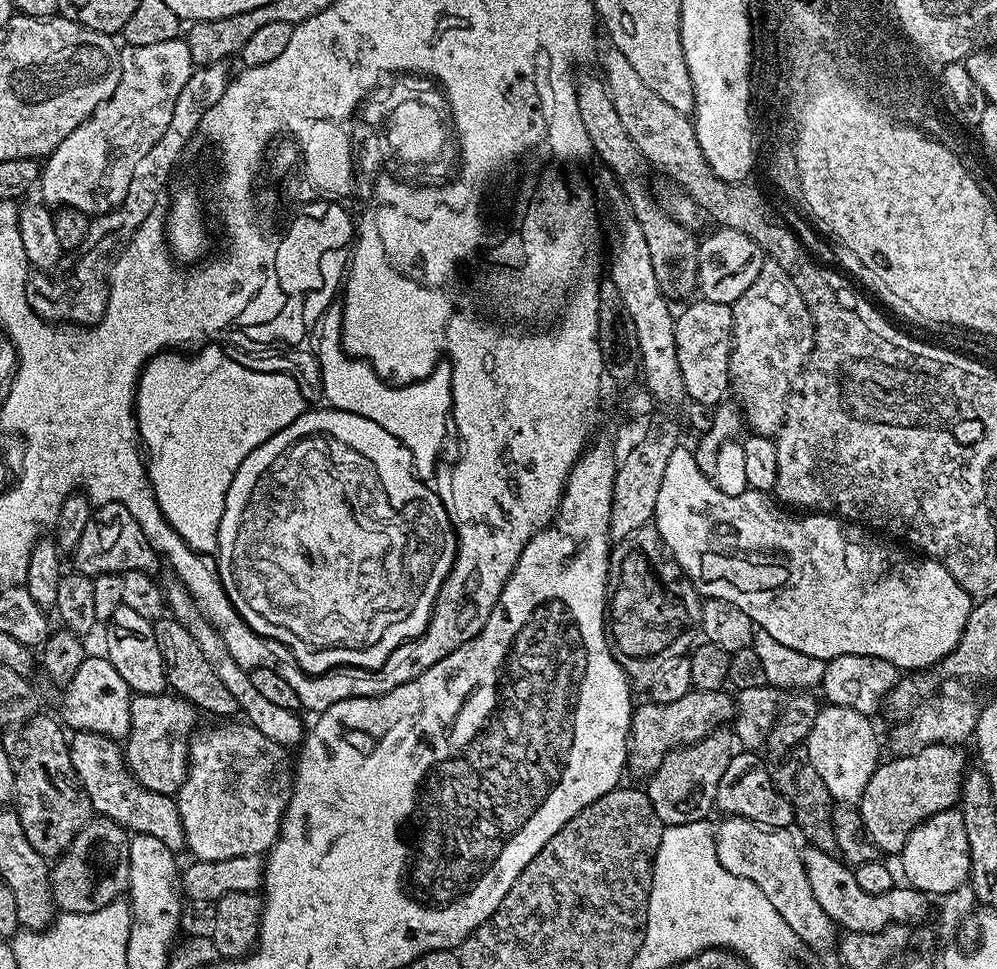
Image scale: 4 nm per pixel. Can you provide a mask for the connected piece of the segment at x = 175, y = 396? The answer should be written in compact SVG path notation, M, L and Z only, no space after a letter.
M204 352L204 356L196 354L196 360L176 360L176 356L160 356L156 364L145 364L144 371L140 373L140 379L136 386L134 397L134 424L138 429L139 439L144 439L143 447L146 449L146 471L148 479L152 482L152 495L159 515L163 517L169 528L188 543L188 546L201 554L212 554L216 552L216 531L221 521L221 507L224 504L224 488L227 488L229 479L233 477L237 464L241 457L254 446L260 446L270 434L282 430L286 426L295 424L296 419L304 414L301 411L299 392L296 385L287 376L256 376L254 372L244 371L225 360L220 352Z

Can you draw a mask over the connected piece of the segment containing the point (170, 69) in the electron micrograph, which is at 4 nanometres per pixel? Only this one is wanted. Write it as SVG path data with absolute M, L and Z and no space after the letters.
M183 39L157 42L155 46L125 47L120 53L120 77L114 94L110 94L110 98L94 110L90 119L79 124L74 134L62 138L60 145L43 161L38 181L39 199L48 206L72 207L89 218L114 211L126 198L130 178L134 178L134 166L146 158L154 142L158 142L166 126L170 126L174 102L178 102L178 94L182 86L186 86L193 70L190 50Z

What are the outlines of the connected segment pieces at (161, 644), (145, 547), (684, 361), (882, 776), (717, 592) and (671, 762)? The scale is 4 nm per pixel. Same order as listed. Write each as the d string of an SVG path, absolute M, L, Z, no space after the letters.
M161 618L153 623L152 629L154 638L158 638L158 650L162 650L168 688L201 713L209 712L212 716L220 716L216 718L235 717L232 715L240 712L238 702L234 702L230 690L226 690L226 686L218 682L218 674L214 674L210 662L206 662L206 654L198 650L198 642L194 642L190 630L186 630L186 626L174 618Z
M118 502L101 504L93 511L90 522L86 522L86 530L82 530L82 539L70 553L70 560L76 563L73 564L75 571L93 578L123 574L130 570L156 574L160 564L162 565L161 557L154 550L154 546L150 546L134 514L130 514L130 510L126 510L126 506Z
M696 298L689 308L679 309L674 330L674 346L678 350L678 370L682 370L682 386L688 400L717 405L730 392L730 354L732 353L732 306Z
M931 744L908 756L894 756L877 765L856 806L865 835L877 851L899 855L904 851L908 835L923 820L959 805L966 771L962 749L954 744Z
M678 446L674 450L674 454L670 454L670 462L666 465L662 486L658 493L654 523L658 534L662 534L662 542L668 547L669 552L678 562L678 566L682 566L682 570L704 600L734 602L734 606L738 606L738 610L744 611L757 629L766 631L775 641L790 647L791 650L798 650L801 654L808 654L813 658L825 661L838 658L842 654L862 654L863 656L882 658L895 666L897 670L928 667L931 669L956 649L962 638L962 630L966 626L966 618L970 618L974 600L966 590L962 590L962 586L958 586L958 582L952 577L950 570L946 570L946 566L942 566L937 560L921 558L916 554L907 556L902 549L891 548L890 545L883 544L876 537L879 535L869 534L859 523L845 522L835 514L800 515L795 511L785 510L766 492L749 490L737 496L726 494L719 488L713 477L702 474L702 470L698 470L695 451L691 447L684 447Z
M724 726L706 734L706 738L698 742L668 752L662 766L658 766L656 773L646 780L646 791L650 806L654 806L654 814L658 814L658 818L666 826L708 820L716 808L718 782L722 782L722 774L726 771L726 766L730 766L732 755L734 736Z

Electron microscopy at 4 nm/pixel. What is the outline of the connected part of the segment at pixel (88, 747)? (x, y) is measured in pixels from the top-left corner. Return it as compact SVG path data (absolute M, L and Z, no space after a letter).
M76 732L73 737L68 745L68 753L74 780L84 789L88 801L92 803L93 813L108 817L129 833L145 832L158 838L158 842L162 842L162 846L174 854L180 854L180 851L183 853L186 848L184 831L175 799L161 792L146 790L146 786L139 784L129 772L121 749L112 737L97 732Z

